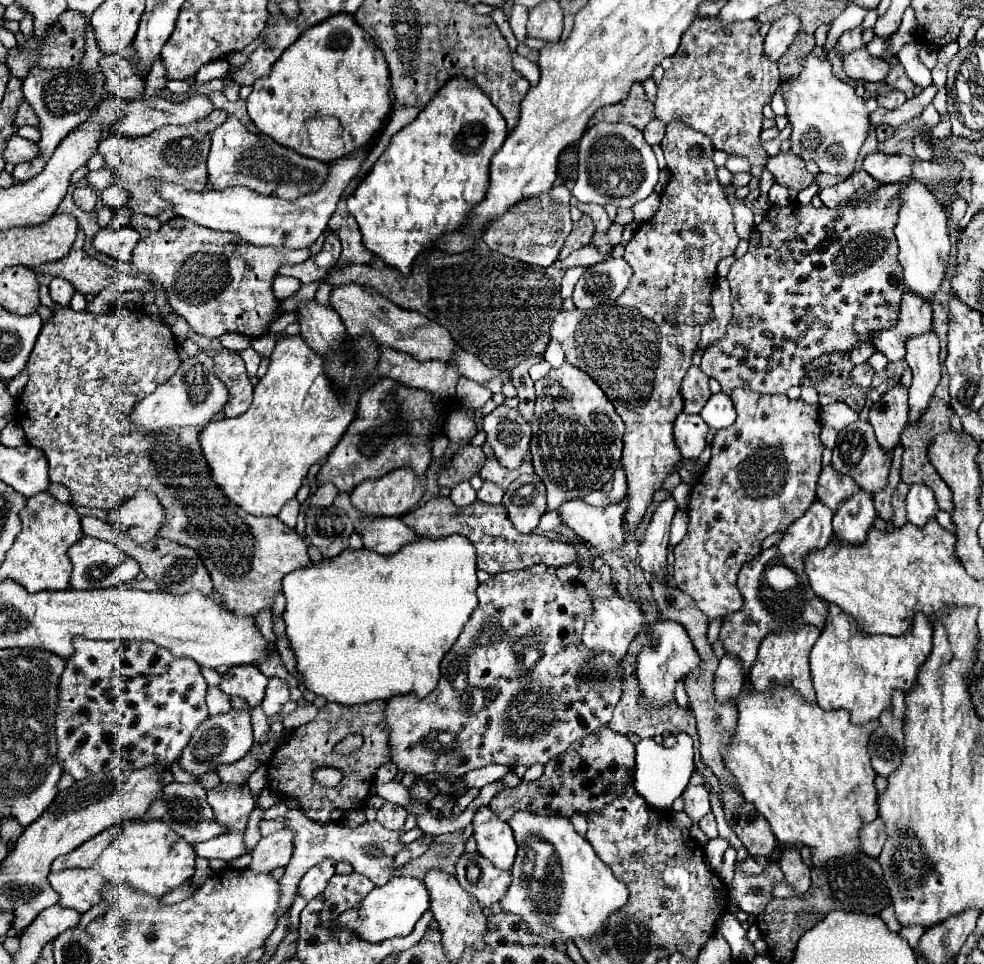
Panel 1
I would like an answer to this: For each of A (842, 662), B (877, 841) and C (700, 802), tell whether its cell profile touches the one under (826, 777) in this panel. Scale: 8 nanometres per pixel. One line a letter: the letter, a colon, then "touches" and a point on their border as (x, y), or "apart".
A: touches (848, 713)
B: touches (859, 833)
C: apart

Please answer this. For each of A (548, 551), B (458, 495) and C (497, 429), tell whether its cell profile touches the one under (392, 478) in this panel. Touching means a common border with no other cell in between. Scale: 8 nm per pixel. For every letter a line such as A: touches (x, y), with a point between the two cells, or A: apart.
A: touches (411, 511)
B: apart
C: apart

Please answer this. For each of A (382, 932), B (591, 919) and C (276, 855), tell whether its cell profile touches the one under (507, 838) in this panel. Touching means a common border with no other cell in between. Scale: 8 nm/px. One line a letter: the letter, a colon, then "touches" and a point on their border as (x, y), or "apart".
A: apart
B: touches (516, 844)
C: apart

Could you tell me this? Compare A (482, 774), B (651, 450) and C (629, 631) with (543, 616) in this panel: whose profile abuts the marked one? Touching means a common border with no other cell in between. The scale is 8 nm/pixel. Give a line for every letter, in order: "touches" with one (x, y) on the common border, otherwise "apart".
A: touches (486, 765)
B: apart
C: touches (589, 647)

